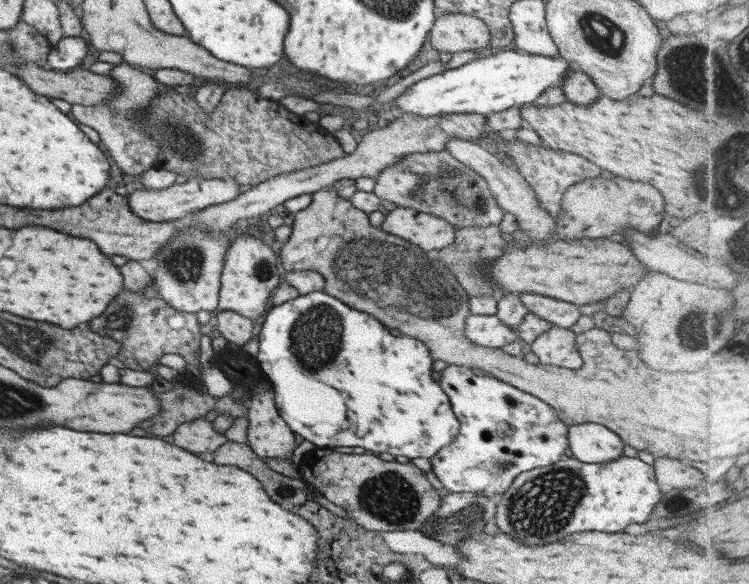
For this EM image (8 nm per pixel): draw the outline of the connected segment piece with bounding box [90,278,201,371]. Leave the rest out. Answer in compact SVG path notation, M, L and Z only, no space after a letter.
M152 278L152 284L143 293L137 293L134 291L122 290L112 302L110 306L102 312L102 316L94 318L90 322L90 330L92 332L104 335L107 334L110 338L117 340L123 347L120 349L116 358L120 362L124 362L128 368L137 371L148 371L151 366L155 366L161 356L164 354L180 354L183 356L187 364L198 365L200 349L200 327L201 324L196 319L196 313L189 313L179 311L172 308L159 293L159 288L154 284L154 278Z

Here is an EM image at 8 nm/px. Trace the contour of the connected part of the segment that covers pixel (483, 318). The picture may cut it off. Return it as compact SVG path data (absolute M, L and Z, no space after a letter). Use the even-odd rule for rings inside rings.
M468 315L465 335L478 346L499 350L518 340L518 330L506 326L494 315Z

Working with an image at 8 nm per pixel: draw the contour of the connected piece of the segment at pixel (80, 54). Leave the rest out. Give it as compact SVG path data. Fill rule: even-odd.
M82 36L63 37L52 45L47 64L49 68L68 71L70 68L79 68L86 54L88 54L88 44Z

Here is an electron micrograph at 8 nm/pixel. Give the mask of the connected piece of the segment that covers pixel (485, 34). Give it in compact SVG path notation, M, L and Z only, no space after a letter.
M464 14L436 16L431 28L430 44L440 53L458 54L463 51L484 50L492 36L483 20Z

